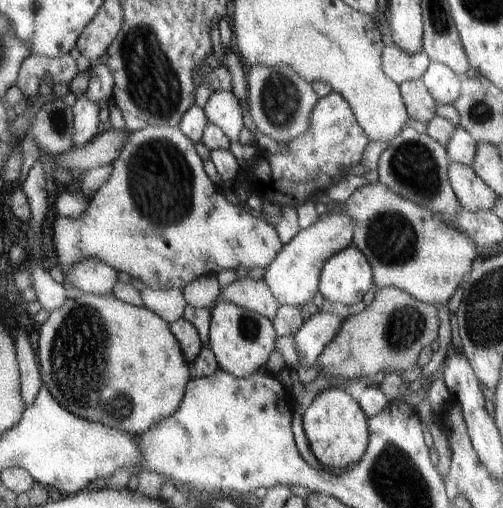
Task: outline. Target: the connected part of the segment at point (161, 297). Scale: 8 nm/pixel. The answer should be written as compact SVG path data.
M184 284L178 288L159 288L154 290L145 286L141 290L144 307L162 317L169 325L184 319L187 302L184 296Z

